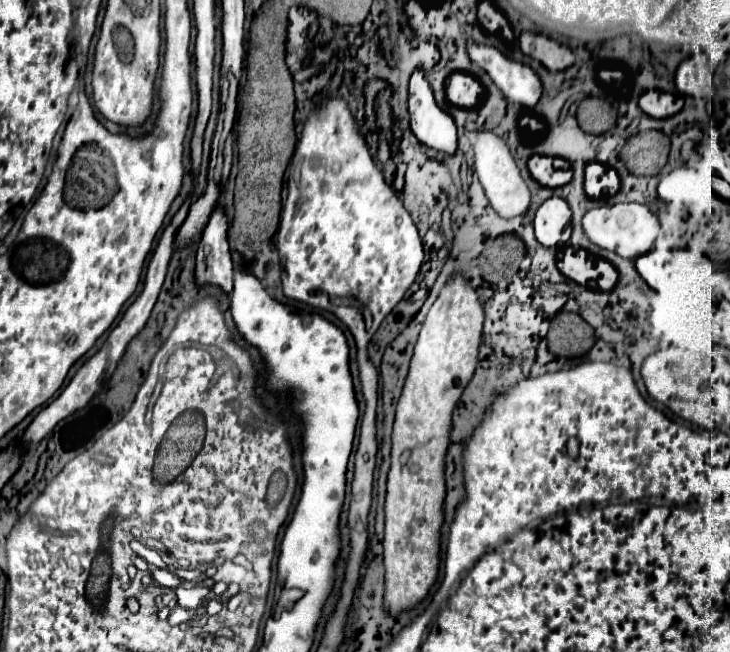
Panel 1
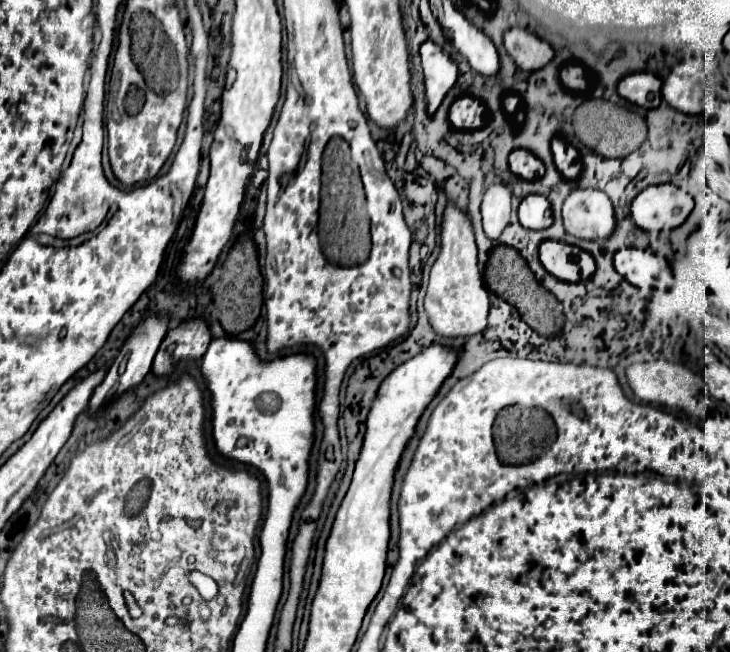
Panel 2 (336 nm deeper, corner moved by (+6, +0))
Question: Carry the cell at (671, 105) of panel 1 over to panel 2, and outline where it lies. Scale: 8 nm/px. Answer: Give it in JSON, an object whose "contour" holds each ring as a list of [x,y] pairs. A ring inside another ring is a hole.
{"contour":[[[632,73],[626,75],[620,83],[618,83],[618,95],[624,97],[626,101],[644,107],[644,109],[656,109],[662,101],[660,95],[660,87],[662,87],[662,79],[656,77],[654,73]]]}

